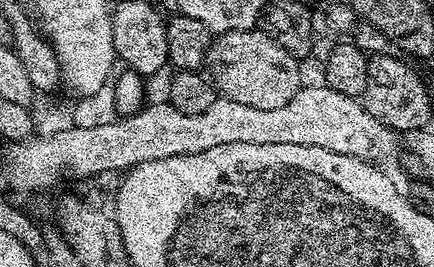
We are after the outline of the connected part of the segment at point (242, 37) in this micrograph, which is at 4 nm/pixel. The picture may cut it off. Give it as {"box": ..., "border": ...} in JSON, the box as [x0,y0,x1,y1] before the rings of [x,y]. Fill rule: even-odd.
{"box":[205,27,304,109],"border":[[[256,27],[221,32],[213,38],[205,59],[207,74],[219,94],[252,109],[285,107],[304,83],[299,63],[297,56],[278,45],[266,31]]]}

